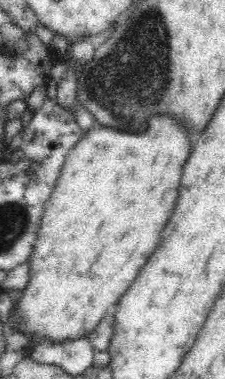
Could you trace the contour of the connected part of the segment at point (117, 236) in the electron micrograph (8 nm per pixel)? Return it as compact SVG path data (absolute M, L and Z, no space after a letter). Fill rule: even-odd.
M156 114L150 120L148 130L140 132L140 134L132 134L132 132L120 132L114 127L102 125L95 121L93 125L85 132L85 135L70 148L67 152L64 164L60 169L58 178L56 179L53 191L51 192L48 202L43 209L40 228L38 230L38 238L36 239L33 256L30 258L30 281L26 289L22 291L22 296L17 300L19 304L19 316L21 322L27 328L28 333L38 333L40 337L44 337L46 342L56 344L56 342L66 342L75 338L85 337L88 332L96 328L96 324L116 306L122 294L128 290L128 286L136 280L138 272L142 270L142 266L146 264L146 260L150 258L150 254L156 250L156 246L160 244L160 234L168 222L168 218L172 216L172 210L176 208L178 202L178 188L180 188L180 176L182 176L182 168L186 164L186 160L190 156L190 136L186 125L180 122L174 114Z

